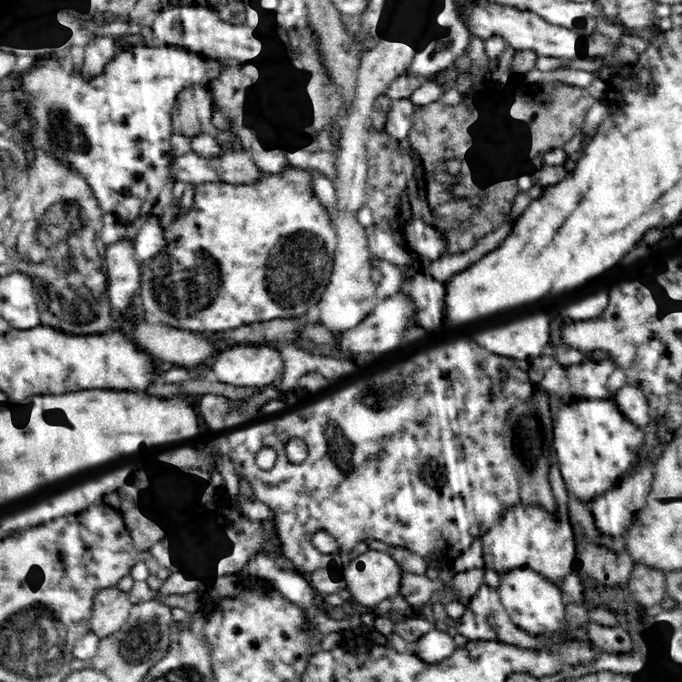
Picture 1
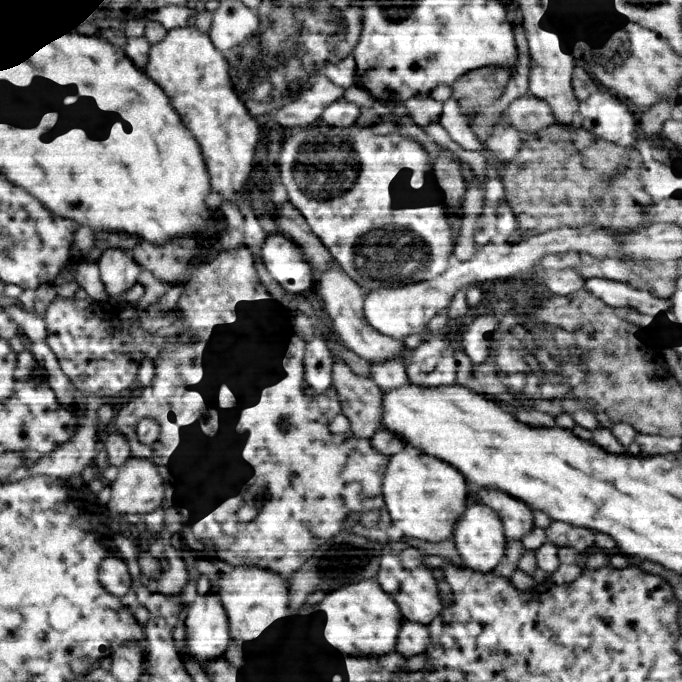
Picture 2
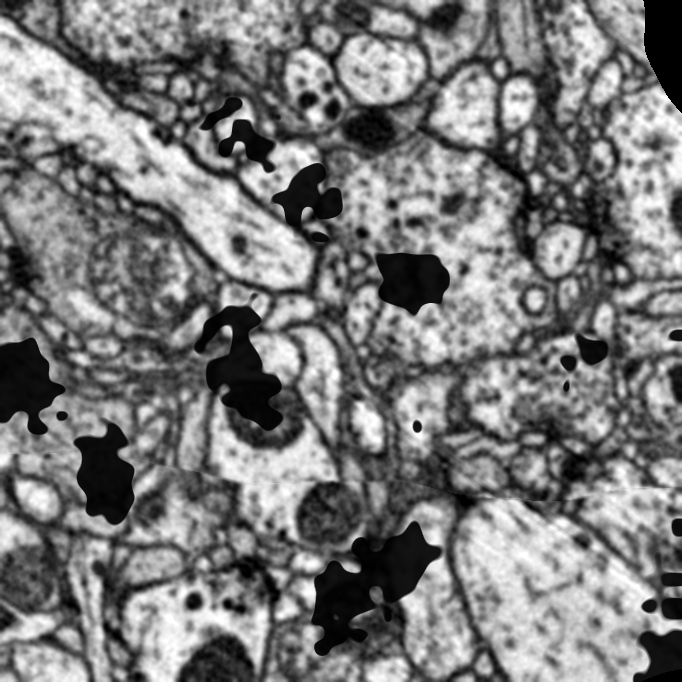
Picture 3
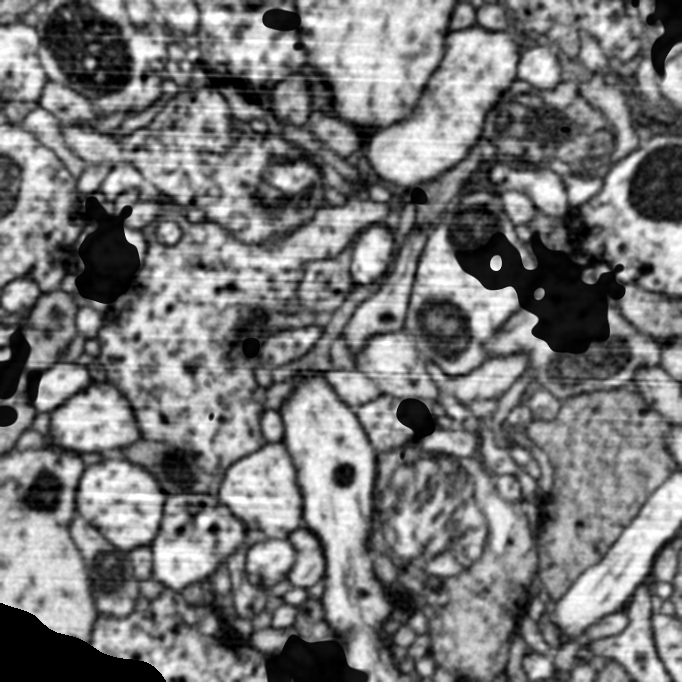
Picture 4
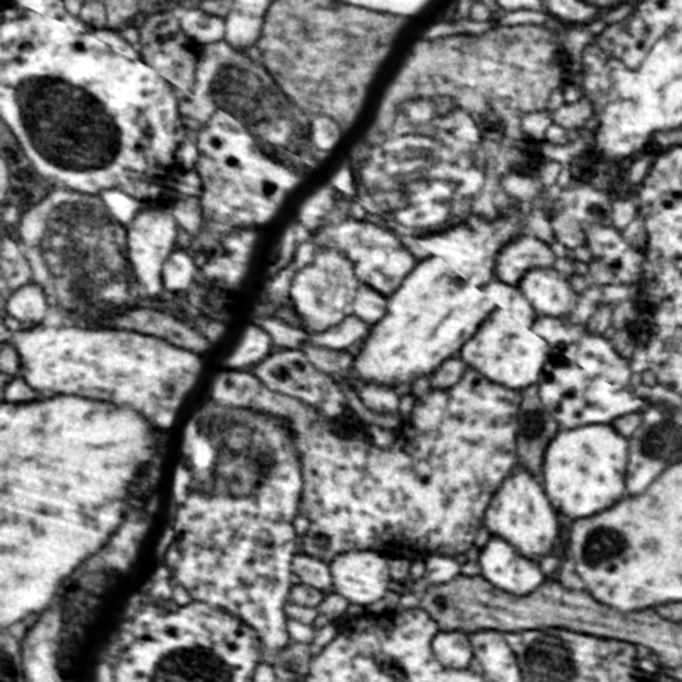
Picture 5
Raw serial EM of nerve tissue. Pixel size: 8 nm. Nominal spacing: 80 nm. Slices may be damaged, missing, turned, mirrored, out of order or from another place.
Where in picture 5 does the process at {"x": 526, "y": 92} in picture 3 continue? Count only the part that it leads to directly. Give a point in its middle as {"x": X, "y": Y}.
{"x": 504, "y": 567}

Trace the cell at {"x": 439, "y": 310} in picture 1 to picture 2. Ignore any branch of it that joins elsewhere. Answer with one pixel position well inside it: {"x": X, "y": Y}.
{"x": 432, "y": 365}

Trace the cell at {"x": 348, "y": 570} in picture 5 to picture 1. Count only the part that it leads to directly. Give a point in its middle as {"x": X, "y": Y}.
{"x": 374, "y": 577}

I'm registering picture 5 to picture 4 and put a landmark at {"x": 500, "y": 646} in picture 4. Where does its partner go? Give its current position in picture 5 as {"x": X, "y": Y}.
{"x": 504, "y": 40}

